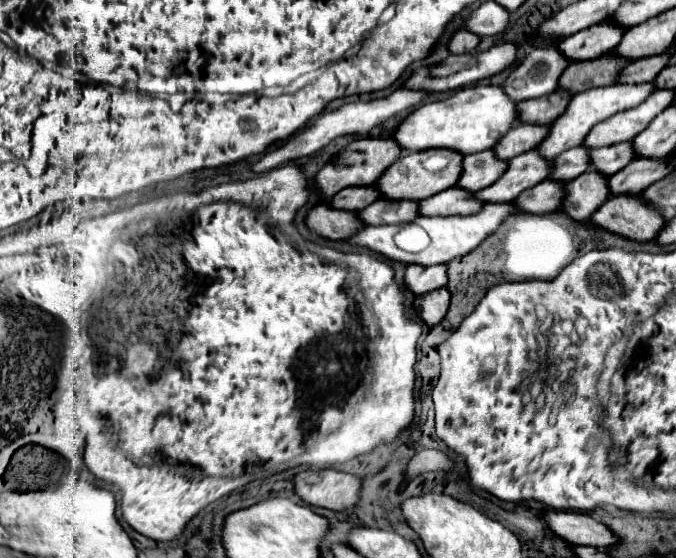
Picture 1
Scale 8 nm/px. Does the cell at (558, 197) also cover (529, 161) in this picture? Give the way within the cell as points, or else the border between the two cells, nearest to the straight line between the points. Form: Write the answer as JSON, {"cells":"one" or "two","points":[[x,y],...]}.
{"cells":"two","points":[[513,202],[524,190],[529,190],[536,186],[536,184],[550,178]]}

